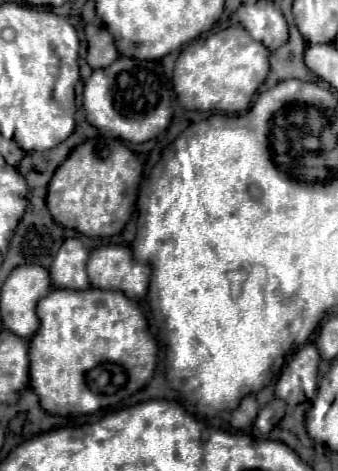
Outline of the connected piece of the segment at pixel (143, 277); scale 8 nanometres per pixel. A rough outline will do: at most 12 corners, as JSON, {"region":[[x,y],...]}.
{"region":[[127,246],[91,252],[93,288],[147,292],[151,268],[135,262]]}

